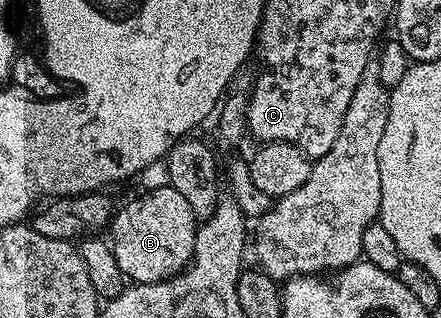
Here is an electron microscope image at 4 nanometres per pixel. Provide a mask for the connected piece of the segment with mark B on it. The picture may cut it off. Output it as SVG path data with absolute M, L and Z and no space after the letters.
M173 186L145 191L138 196L121 209L119 207L113 215L108 230L110 245L125 279L134 284L156 283L179 274L192 261L198 219L190 204L183 198L182 192L178 192Z

